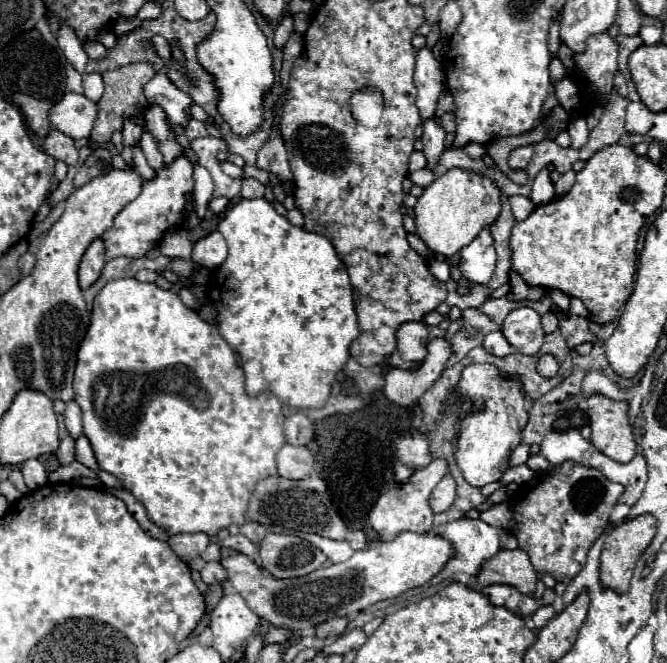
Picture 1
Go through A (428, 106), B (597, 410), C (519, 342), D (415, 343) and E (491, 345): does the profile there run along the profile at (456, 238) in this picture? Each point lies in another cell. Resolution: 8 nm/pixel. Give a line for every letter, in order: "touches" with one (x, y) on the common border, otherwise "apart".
A: apart
B: apart
C: apart
D: apart
E: apart

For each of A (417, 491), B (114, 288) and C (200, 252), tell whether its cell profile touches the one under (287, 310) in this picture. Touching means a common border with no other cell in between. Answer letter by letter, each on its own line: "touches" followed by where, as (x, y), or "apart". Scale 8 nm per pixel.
A: apart
B: touches (244, 371)
C: touches (226, 246)

